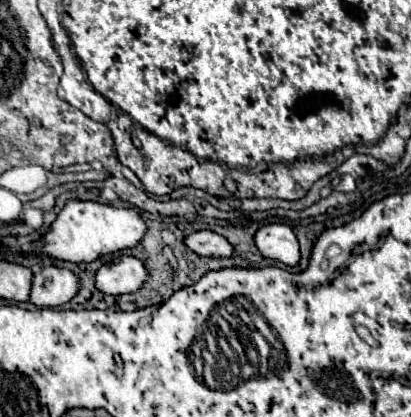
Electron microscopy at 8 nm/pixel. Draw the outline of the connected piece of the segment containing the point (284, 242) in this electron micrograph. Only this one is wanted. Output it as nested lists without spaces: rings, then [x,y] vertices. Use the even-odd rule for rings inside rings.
[[[282,223],[264,225],[256,231],[254,241],[258,251],[268,259],[282,261],[284,265],[290,265],[290,267],[298,265],[300,261],[298,239],[288,225],[282,225]]]

